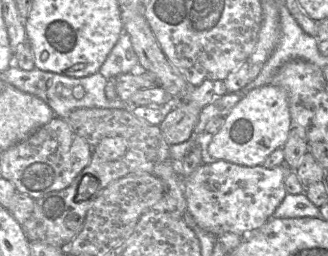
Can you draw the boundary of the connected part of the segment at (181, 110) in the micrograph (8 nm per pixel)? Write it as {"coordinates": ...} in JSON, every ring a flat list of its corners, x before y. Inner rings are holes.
{"coordinates":[[181,100,168,113,159,125,169,145,188,141,194,135,201,108,194,102]]}

